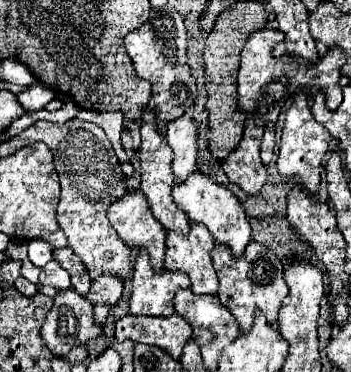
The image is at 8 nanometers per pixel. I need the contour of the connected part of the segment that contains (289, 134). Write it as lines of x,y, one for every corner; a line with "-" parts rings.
299,92
291,104
291,108
285,114
285,126
283,136
279,144
279,158
277,158
277,170
283,178
297,178
297,182
309,192
317,194
319,190
319,174
321,174
321,162
325,152
329,150
331,136
329,132
313,118
311,108
307,104
307,96

